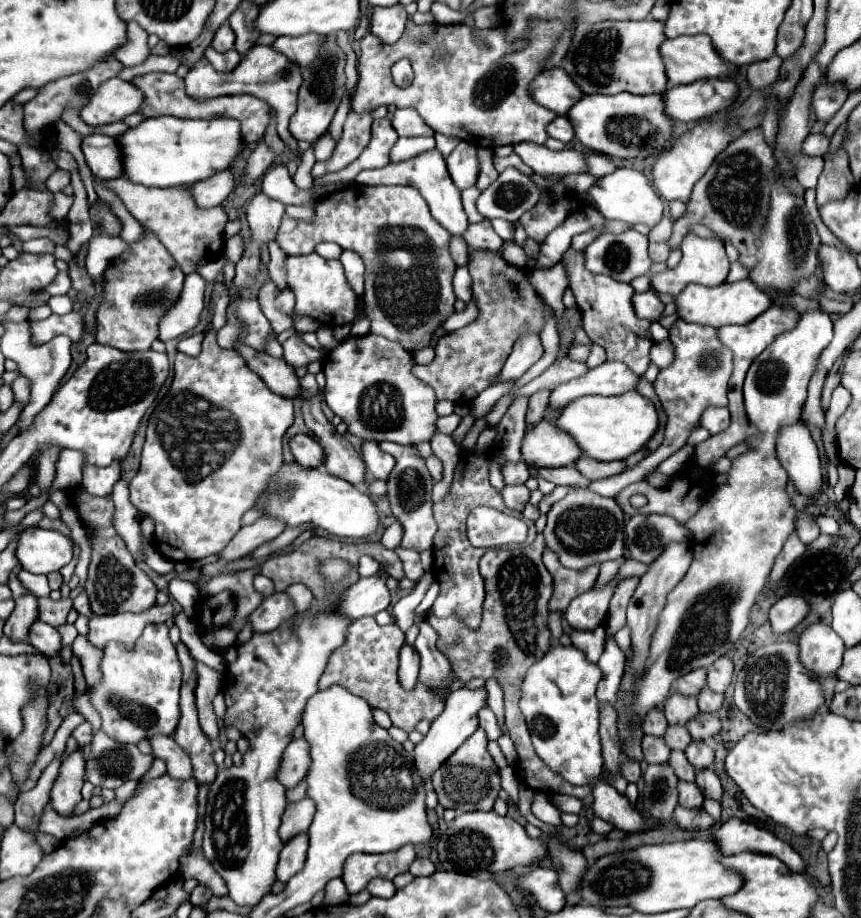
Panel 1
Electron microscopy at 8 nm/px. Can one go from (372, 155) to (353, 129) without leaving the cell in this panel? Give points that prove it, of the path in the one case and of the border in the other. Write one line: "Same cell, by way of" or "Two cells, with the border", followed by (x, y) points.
Two cells, with the border (336, 172), (350, 165), (352, 161), (355, 161), (362, 154), (362, 151), (370, 142), (371, 126), (373, 125)

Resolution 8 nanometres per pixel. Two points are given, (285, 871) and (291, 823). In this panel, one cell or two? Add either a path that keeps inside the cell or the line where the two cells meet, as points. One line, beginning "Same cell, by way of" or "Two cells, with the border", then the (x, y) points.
Two cells, with the border (283, 844), (288, 844), (290, 842), (290, 839), (293, 839), (296, 835), (301, 835), (302, 833), (307, 834)

